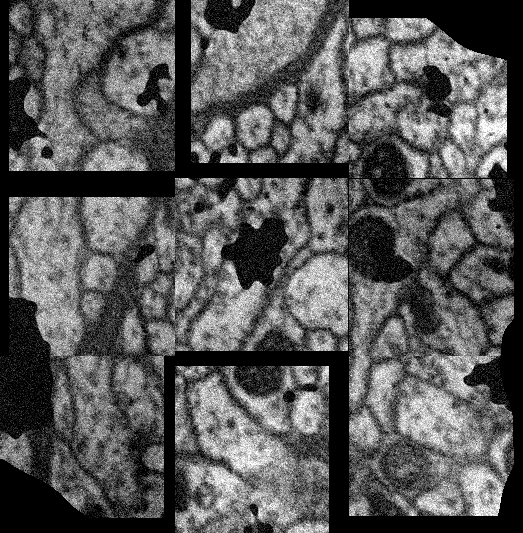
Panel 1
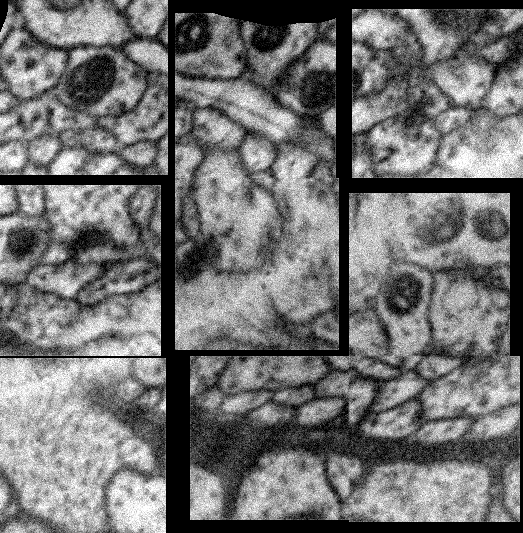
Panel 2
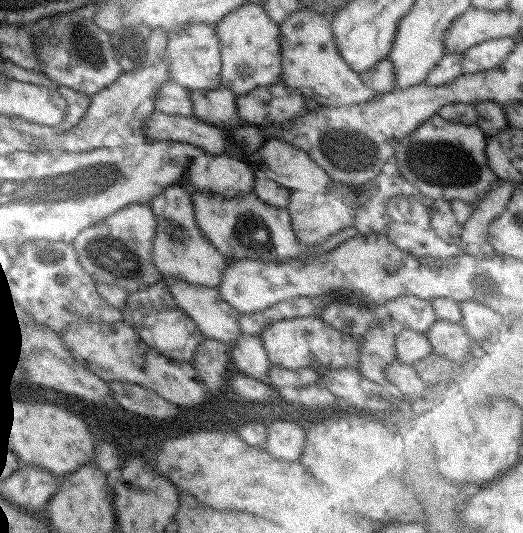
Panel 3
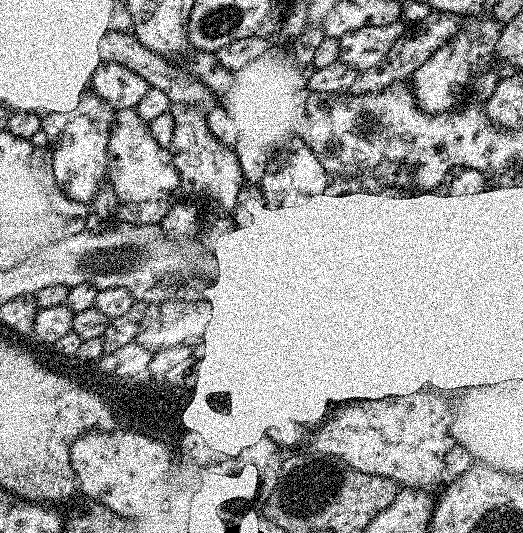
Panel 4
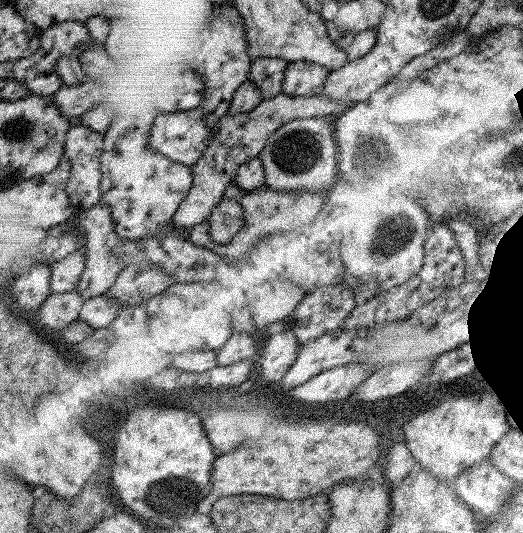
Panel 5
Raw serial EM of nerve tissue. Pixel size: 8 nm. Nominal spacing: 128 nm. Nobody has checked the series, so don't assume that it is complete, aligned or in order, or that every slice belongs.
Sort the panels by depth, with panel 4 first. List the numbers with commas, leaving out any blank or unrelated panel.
4, 2, 5, 3, 1

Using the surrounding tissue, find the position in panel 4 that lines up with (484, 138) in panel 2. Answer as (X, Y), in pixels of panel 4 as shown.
(372, 56)

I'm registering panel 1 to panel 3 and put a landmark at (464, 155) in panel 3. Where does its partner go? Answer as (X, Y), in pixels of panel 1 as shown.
(401, 147)

